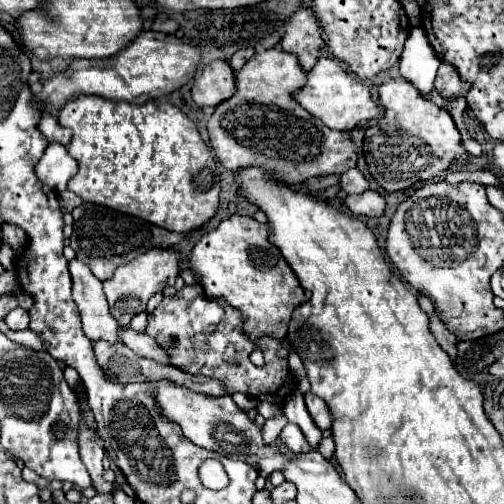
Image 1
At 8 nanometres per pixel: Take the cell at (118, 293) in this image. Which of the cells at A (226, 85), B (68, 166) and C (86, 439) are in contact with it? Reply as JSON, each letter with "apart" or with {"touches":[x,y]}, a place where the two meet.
{"A":"apart","B":"apart","C":"apart"}

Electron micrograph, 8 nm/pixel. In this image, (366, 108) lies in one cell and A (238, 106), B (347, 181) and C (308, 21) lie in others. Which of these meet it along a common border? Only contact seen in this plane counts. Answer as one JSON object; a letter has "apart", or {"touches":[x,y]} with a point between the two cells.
{"A":{"touches":[311,113]},"B":"apart","C":{"touches":[314,64]}}

